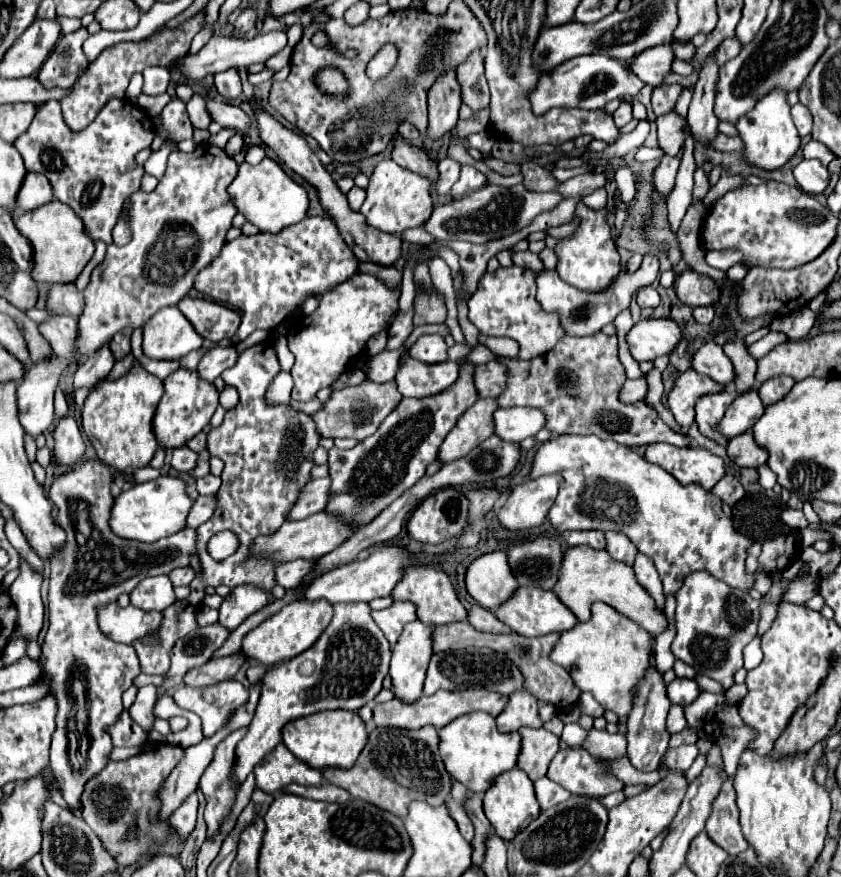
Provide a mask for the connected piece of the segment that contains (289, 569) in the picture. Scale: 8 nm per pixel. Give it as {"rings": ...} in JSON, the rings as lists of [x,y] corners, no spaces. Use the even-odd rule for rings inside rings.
{"rings":[[[304,559],[292,563],[280,563],[280,567],[276,567],[276,583],[282,585],[284,589],[294,589],[300,583],[300,579],[308,571],[312,571],[312,563],[314,561],[304,561]]]}

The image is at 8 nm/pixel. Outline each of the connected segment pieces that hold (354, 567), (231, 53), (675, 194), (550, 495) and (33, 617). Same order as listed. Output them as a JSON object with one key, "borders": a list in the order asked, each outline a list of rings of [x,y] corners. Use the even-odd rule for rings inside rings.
{"borders":[[[[400,545],[390,547],[376,547],[372,553],[356,563],[350,563],[348,567],[338,567],[336,571],[328,571],[320,575],[320,579],[314,579],[312,585],[306,589],[308,601],[326,599],[328,603],[350,603],[350,601],[372,601],[376,597],[388,597],[392,587],[396,585],[396,579],[400,579],[400,567],[408,567],[408,555]]],[[[272,31],[266,35],[256,35],[250,41],[240,41],[240,39],[228,39],[228,37],[212,37],[198,55],[190,55],[190,57],[182,57],[176,59],[176,63],[180,65],[180,71],[184,77],[200,81],[206,75],[216,75],[220,71],[226,71],[228,67],[248,67],[252,63],[266,63],[272,55],[276,55],[278,51],[282,51],[287,46],[287,35],[284,31]]],[[[688,137],[686,143],[684,143],[684,157],[682,157],[682,163],[680,163],[680,169],[678,169],[676,187],[666,199],[666,203],[668,203],[668,223],[670,223],[672,233],[676,233],[686,209],[692,203],[692,187],[694,187],[692,175],[694,175],[694,169],[696,169],[692,149],[694,149],[694,139]]],[[[546,475],[516,485],[498,511],[500,525],[508,531],[526,531],[542,525],[558,495],[558,487],[560,475]]],[[[20,559],[20,575],[16,581],[10,585],[10,597],[16,603],[18,609],[18,627],[12,637],[28,637],[28,657],[38,659],[40,657],[40,645],[36,643],[36,637],[42,629],[42,619],[44,619],[44,605],[40,599],[40,585],[44,581],[42,571],[36,571]]]]}

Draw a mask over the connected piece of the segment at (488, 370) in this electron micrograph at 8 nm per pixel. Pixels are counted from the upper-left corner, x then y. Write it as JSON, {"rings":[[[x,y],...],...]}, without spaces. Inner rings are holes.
{"rings":[[[490,361],[486,365],[476,365],[474,367],[474,387],[478,391],[478,397],[494,397],[498,391],[504,389],[504,379],[506,371],[504,367],[498,367],[500,363]]]}

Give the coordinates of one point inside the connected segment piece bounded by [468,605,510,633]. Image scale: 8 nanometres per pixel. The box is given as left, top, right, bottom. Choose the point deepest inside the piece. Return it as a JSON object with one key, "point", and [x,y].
{"point":[481,618]}

